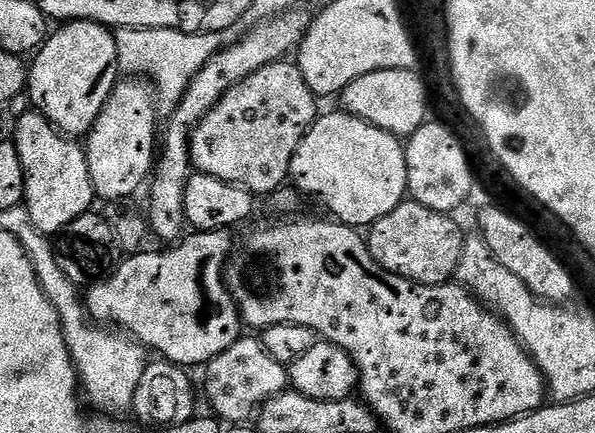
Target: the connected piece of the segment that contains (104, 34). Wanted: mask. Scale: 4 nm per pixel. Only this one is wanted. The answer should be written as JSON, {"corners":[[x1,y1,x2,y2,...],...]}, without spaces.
{"corners":[[68,22,59,25,33,55,28,66,28,89,33,109,43,114,57,130,67,136,86,136,96,124,104,104,108,104,120,81,115,31,99,22]]}

